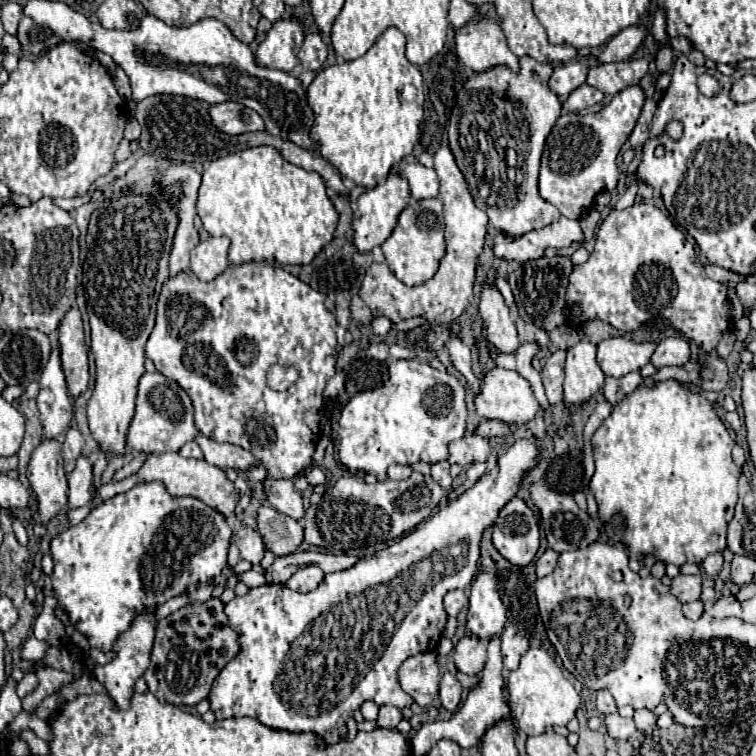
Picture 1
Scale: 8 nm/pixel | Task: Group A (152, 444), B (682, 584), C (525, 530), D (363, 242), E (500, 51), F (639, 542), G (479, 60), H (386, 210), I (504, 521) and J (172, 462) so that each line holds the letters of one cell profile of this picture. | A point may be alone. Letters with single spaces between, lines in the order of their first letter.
A
B
C I
D H
E G
F
J

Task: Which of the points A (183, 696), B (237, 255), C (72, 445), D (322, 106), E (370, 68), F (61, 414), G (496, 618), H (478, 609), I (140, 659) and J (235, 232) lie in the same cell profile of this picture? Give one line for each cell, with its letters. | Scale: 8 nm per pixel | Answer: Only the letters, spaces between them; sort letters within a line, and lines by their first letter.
A
B J
C
D E
F
G H
I

